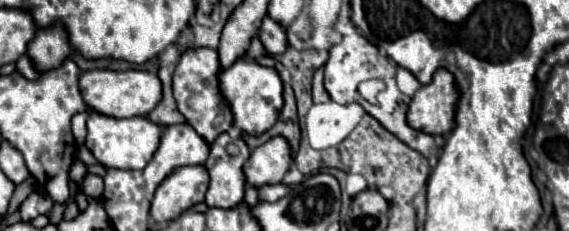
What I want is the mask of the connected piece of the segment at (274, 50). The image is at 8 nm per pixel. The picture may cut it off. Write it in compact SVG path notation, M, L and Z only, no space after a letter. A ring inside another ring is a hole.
M265 17L263 23L261 23L261 29L259 29L259 39L263 43L263 47L271 53L271 55L279 55L287 49L287 35L285 35L285 29L273 21L271 17Z

